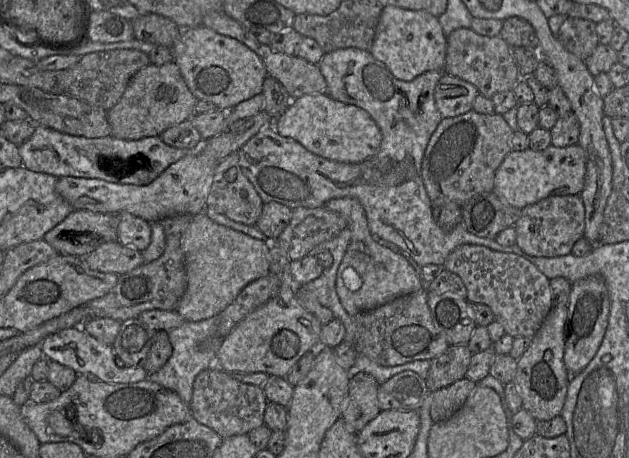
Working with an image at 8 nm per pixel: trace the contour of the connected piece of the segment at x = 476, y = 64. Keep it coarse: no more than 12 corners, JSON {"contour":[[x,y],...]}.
{"contour":[[471,28],[447,36],[446,75],[487,98],[521,79],[512,48]]}

